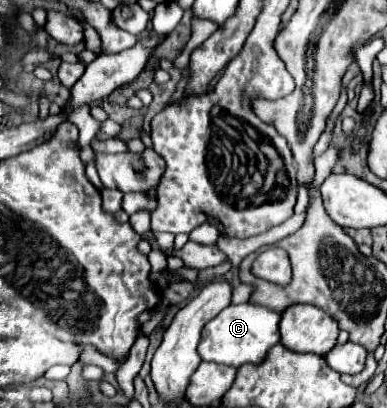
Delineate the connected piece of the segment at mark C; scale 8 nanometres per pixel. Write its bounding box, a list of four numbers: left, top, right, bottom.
[199,301,281,367]

